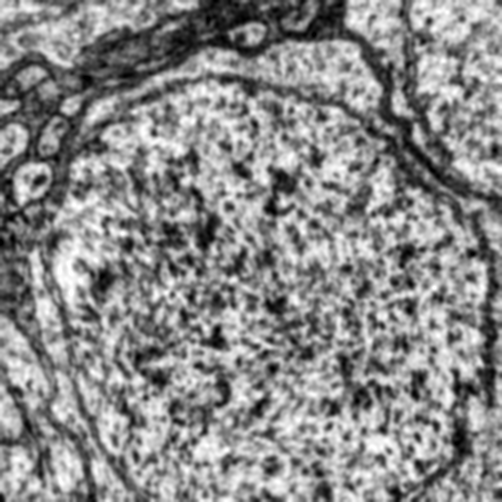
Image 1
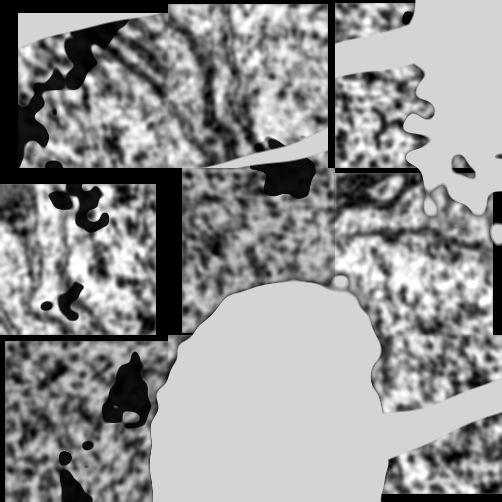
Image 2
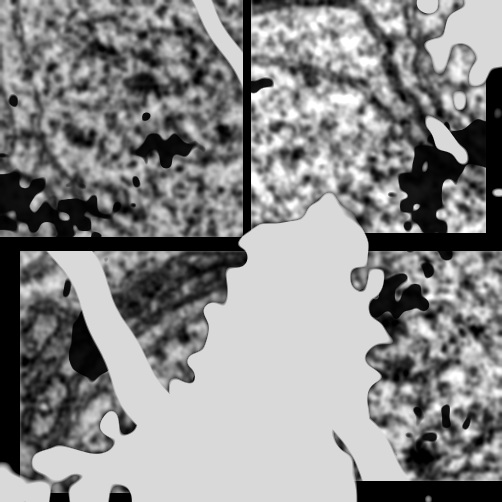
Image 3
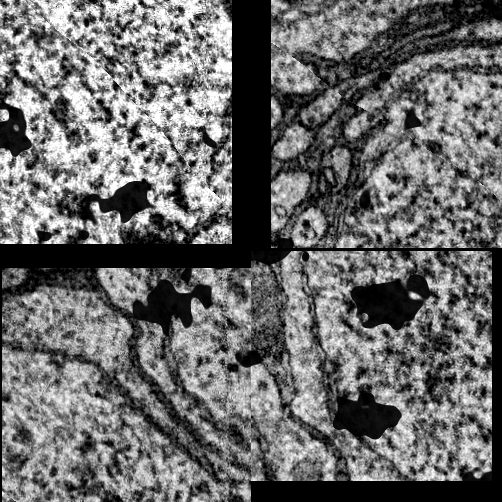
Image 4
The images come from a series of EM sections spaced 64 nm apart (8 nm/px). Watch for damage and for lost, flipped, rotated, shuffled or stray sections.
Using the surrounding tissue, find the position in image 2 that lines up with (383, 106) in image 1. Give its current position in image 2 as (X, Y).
(202, 110)

